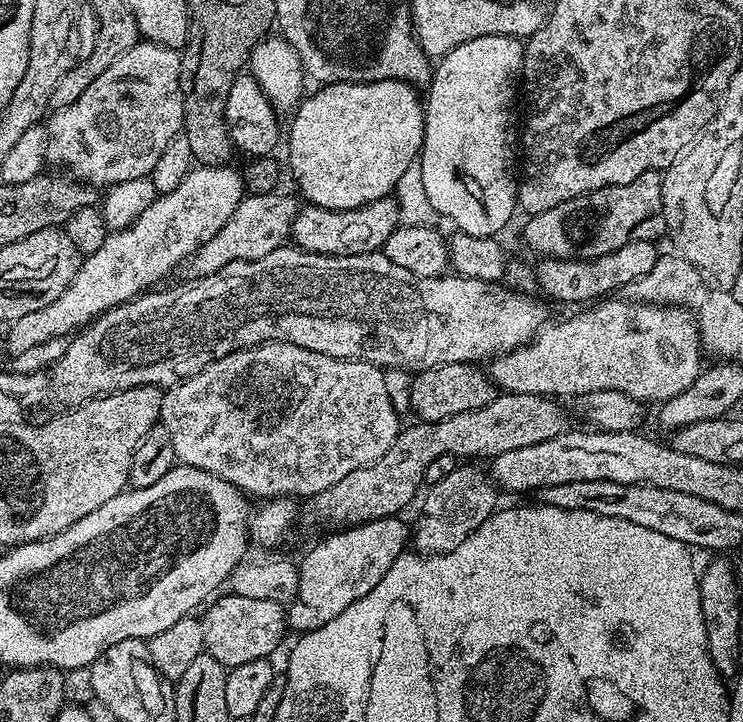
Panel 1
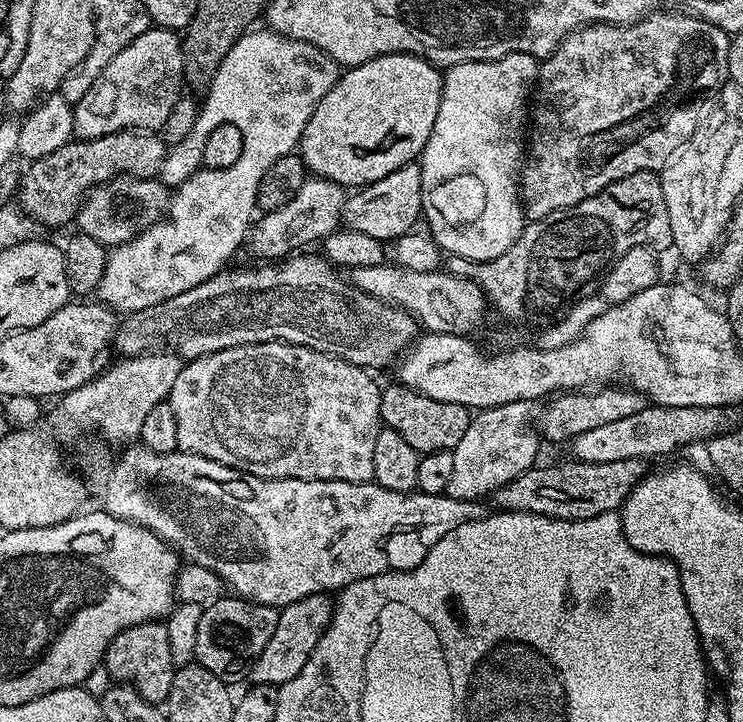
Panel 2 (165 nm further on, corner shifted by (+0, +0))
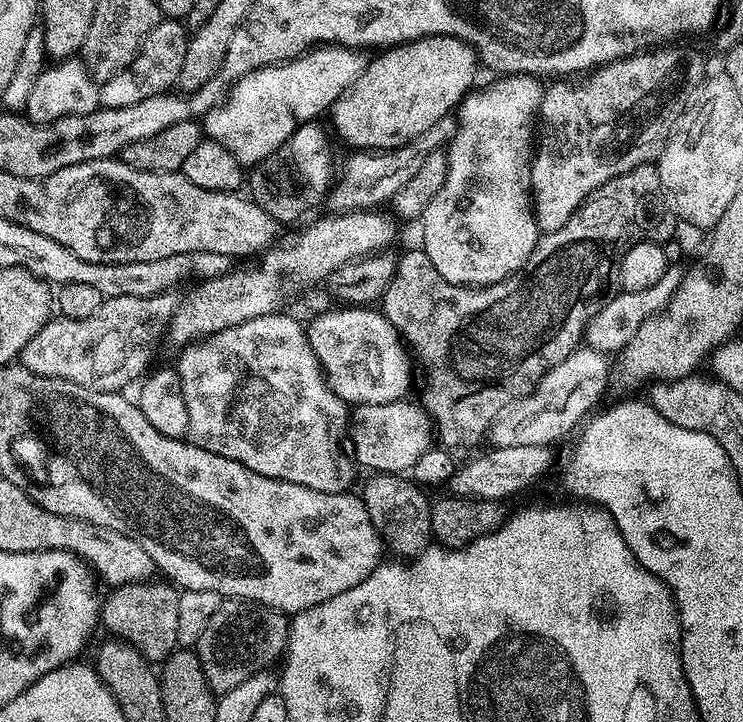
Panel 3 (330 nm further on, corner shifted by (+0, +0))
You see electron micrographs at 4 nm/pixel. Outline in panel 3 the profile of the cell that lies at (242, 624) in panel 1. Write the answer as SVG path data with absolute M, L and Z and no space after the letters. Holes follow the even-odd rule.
M251 602L221 603L214 618L210 618L210 623L206 625L206 630L202 630L202 638L198 638L194 649L213 693L234 690L234 686L246 682L250 674L271 669L272 663L285 655L289 627L289 617L285 613L275 612L273 608Z

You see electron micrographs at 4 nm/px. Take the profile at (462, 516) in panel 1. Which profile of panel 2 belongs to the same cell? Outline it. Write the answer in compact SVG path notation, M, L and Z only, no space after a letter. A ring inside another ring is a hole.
M519 400L518 402L506 403L503 406L485 408L477 411L471 420L470 426L462 436L458 446L452 452L454 454L453 471L449 479L449 485L445 495L459 500L485 499L493 495L498 489L513 481L514 478L524 473L526 470L535 467L537 463L539 433L533 428L536 416L531 401Z

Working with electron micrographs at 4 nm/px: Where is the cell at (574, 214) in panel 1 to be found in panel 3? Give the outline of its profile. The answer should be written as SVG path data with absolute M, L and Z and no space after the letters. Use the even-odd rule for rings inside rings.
M650 163L638 166L626 174L618 174L618 178L610 178L610 182L603 184L600 189L592 193L584 201L581 208L570 218L570 222L566 222L566 226L562 226L562 230L543 233L537 239L530 258L526 258L526 262L517 272L512 272L506 278L502 278L493 284L483 286L451 284L446 278L442 278L442 274L438 274L438 270L434 270L430 258L423 250L408 252L405 256L401 255L396 262L394 278L387 290L384 291L382 311L384 317L397 328L397 331L407 340L407 343L413 349L416 347L420 351L420 356L424 359L425 366L428 367L428 389L424 392L422 404L428 415L432 418L435 431L438 433L439 443L444 446L453 446L452 444L476 444L480 439L483 441L492 423L492 419L506 402L511 402L511 400L530 394L535 385L548 371L554 369L571 352L581 347L585 326L590 322L590 318L594 318L594 314L598 314L600 307L608 303L610 299L609 293L606 294L600 291L614 284L626 250L630 250L630 246L634 246L638 242L646 242L647 240L657 242L671 241L673 239L672 231L676 227L678 227L678 221L673 216L668 203L664 200L664 191L660 185L660 173L657 165Z

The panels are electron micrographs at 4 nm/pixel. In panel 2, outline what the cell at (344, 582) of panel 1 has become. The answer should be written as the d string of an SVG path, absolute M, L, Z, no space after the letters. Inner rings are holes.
M328 594L311 596L279 609L278 626L274 626L274 634L270 634L266 650L262 650L262 654L258 654L252 664L251 683L279 686L290 682L290 678L298 678L302 666L306 666L306 662L311 658L314 646L318 646L322 634L330 626L333 611L334 600Z

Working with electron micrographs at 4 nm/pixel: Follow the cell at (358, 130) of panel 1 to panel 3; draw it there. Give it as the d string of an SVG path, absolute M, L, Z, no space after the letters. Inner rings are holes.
M423 36L409 44L389 46L375 56L330 109L337 134L352 150L401 148L417 140L434 122L449 115L477 83L475 50L453 36Z

